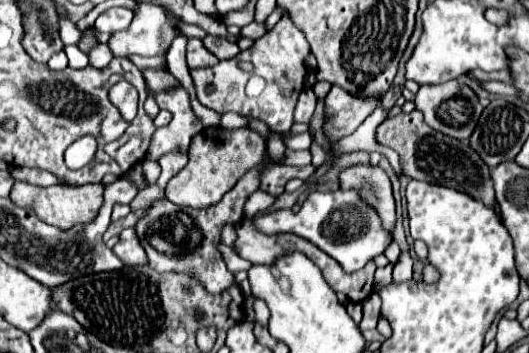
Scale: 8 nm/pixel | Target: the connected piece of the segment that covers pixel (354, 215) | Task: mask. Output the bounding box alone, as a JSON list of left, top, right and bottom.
[250,191,392,273]

